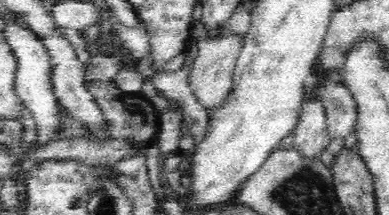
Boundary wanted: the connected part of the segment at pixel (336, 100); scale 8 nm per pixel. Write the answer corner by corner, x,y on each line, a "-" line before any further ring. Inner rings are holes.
333,77
321,78
318,96
326,108
327,134
332,139
346,139
355,133
358,110
351,92

